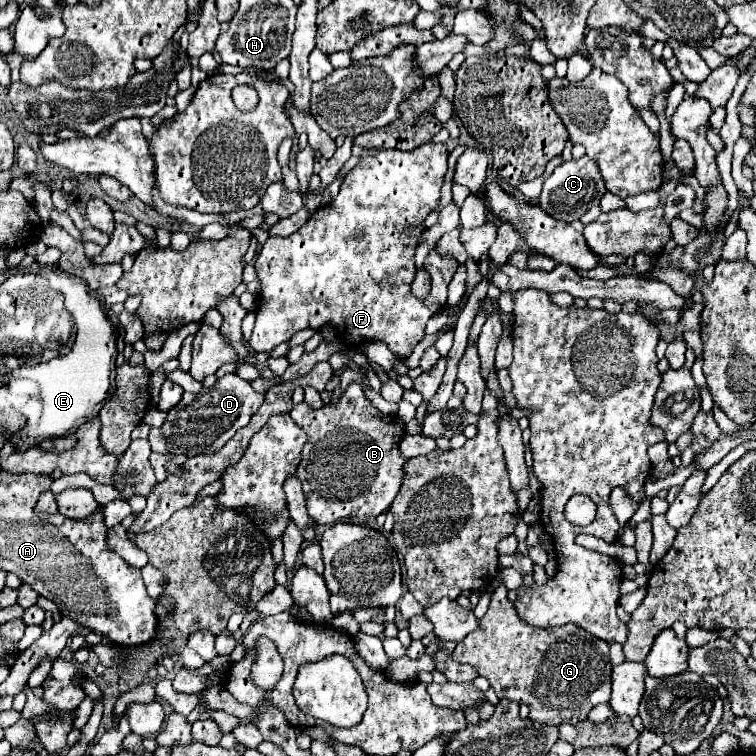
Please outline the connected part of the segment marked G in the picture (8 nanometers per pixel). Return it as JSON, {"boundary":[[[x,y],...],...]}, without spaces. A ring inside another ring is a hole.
{"boundary":[[[501,581],[491,595],[489,609],[479,621],[477,631],[471,631],[457,643],[451,657],[459,663],[473,665],[479,675],[491,683],[497,697],[527,703],[531,717],[539,723],[573,725],[587,719],[587,713],[595,705],[609,703],[613,667],[609,643],[587,635],[587,631],[577,625],[537,629],[521,621]]]}

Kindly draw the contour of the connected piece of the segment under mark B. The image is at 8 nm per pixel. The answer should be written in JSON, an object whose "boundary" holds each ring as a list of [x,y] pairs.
{"boundary":[[[351,383],[337,405],[311,409],[307,403],[299,403],[293,405],[289,415],[301,429],[305,429],[309,437],[309,443],[303,447],[303,459],[295,475],[303,483],[309,515],[319,525],[329,527],[339,521],[369,525],[391,507],[405,477],[405,463],[409,461],[399,451],[399,443],[405,435],[405,423],[397,415],[383,415],[379,409],[375,409],[365,397],[359,383]]]}

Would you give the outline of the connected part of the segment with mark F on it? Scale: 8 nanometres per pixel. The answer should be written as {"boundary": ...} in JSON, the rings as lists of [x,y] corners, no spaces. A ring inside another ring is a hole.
{"boundary":[[[425,143],[411,153],[391,149],[363,157],[359,165],[345,175],[341,191],[331,205],[325,205],[313,213],[309,221],[291,237],[269,237],[255,263],[263,291],[249,345],[255,351],[269,353],[301,329],[313,327],[319,331],[323,325],[333,325],[339,337],[349,345],[357,345],[361,341],[385,341],[391,353],[399,355],[399,359],[407,359],[413,347],[423,339],[429,317],[445,307],[447,285],[459,267],[455,259],[441,257],[433,249],[423,263],[431,277],[427,301],[417,299],[411,293],[411,283],[417,273],[413,263],[415,247],[423,235],[423,219],[439,205],[439,189],[447,173],[447,155],[449,151],[445,143]]]}

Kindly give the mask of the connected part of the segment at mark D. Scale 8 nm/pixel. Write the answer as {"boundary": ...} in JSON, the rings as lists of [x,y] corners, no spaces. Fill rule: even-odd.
{"boundary":[[[227,373],[213,387],[203,387],[197,395],[183,393],[183,399],[169,411],[161,429],[175,455],[185,453],[187,457],[193,457],[199,453],[211,453],[221,449],[237,433],[237,429],[249,423],[263,399],[265,395],[257,393],[249,381],[243,381],[235,373]]]}

